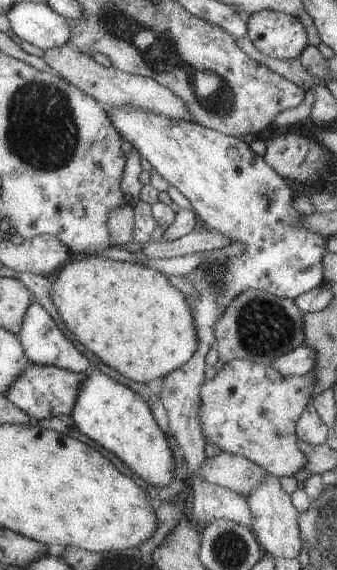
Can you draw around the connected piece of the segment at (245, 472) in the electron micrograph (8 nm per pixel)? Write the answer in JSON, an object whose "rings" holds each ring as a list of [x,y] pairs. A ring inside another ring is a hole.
{"rings":[[[221,452],[203,460],[199,475],[206,482],[248,496],[263,481],[265,470],[247,458]]]}

